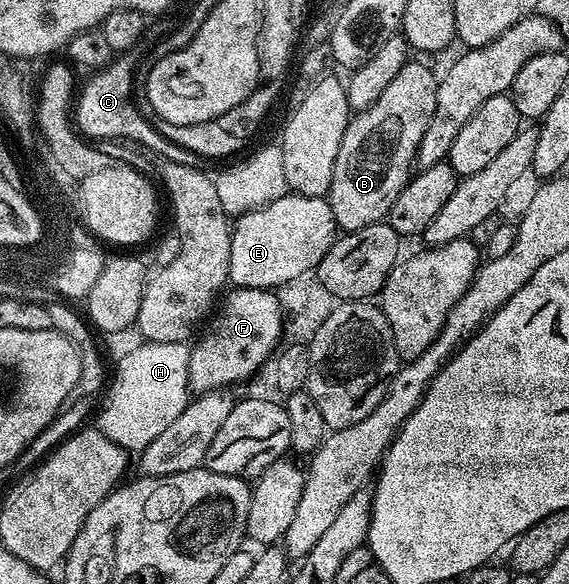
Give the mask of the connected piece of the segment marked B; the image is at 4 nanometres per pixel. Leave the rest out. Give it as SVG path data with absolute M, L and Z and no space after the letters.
M410 59L405 62L403 71L399 71L399 75L395 75L395 79L387 83L383 95L379 95L379 99L375 99L371 107L350 116L349 130L343 135L343 143L339 143L339 155L335 155L335 171L331 175L331 187L327 194L331 215L335 215L338 230L350 233L359 227L374 225L375 222L388 218L391 203L399 199L399 191L403 191L409 181L423 131L427 131L431 115L435 115L438 80L438 74L433 74L423 62Z

